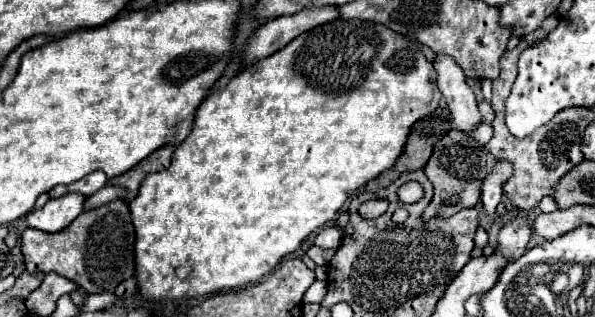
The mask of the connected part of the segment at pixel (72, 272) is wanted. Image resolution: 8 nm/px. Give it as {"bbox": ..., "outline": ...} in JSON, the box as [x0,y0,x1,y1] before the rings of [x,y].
{"bbox":[20,200,134,294],"outline":[[[116,200],[108,206],[80,214],[80,218],[76,218],[76,222],[62,232],[48,233],[26,228],[22,232],[20,248],[24,254],[26,272],[56,272],[76,282],[88,294],[114,292],[122,280],[134,276],[134,228],[130,222],[128,204],[124,200]]]}

